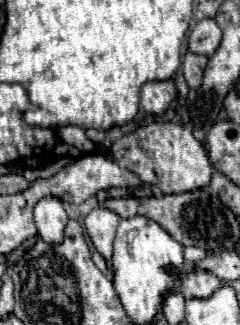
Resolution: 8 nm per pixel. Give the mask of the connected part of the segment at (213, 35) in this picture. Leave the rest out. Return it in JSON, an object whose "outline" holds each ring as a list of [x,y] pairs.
{"outline":[[[200,20],[188,38],[188,50],[202,56],[212,56],[220,44],[220,28],[214,20]]]}

